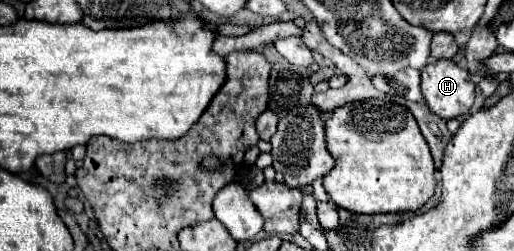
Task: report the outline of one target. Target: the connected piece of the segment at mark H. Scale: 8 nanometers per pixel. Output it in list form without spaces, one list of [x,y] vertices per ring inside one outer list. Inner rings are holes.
[[[441,59],[441,61],[431,61],[429,65],[425,65],[421,69],[421,91],[427,101],[427,107],[441,119],[457,119],[469,113],[469,109],[473,107],[475,89],[477,89],[471,77],[473,75],[469,71],[461,69],[453,61]]]

